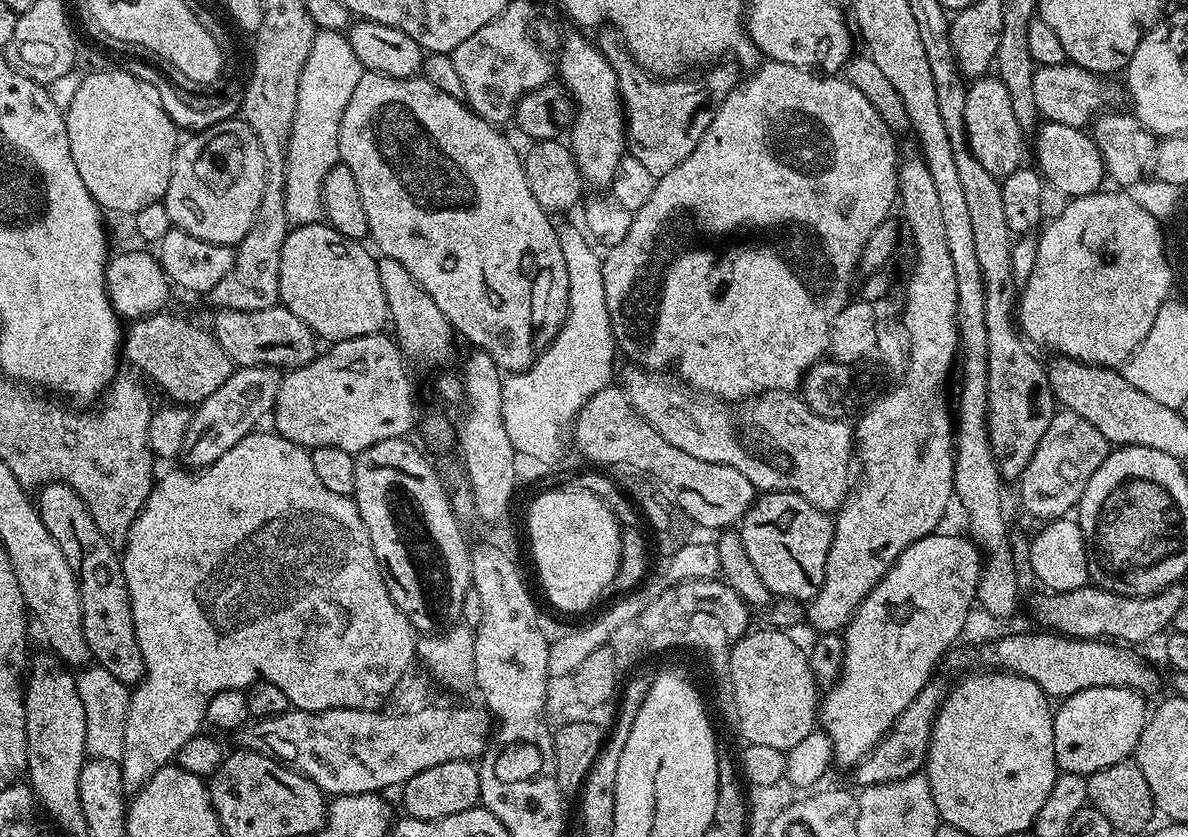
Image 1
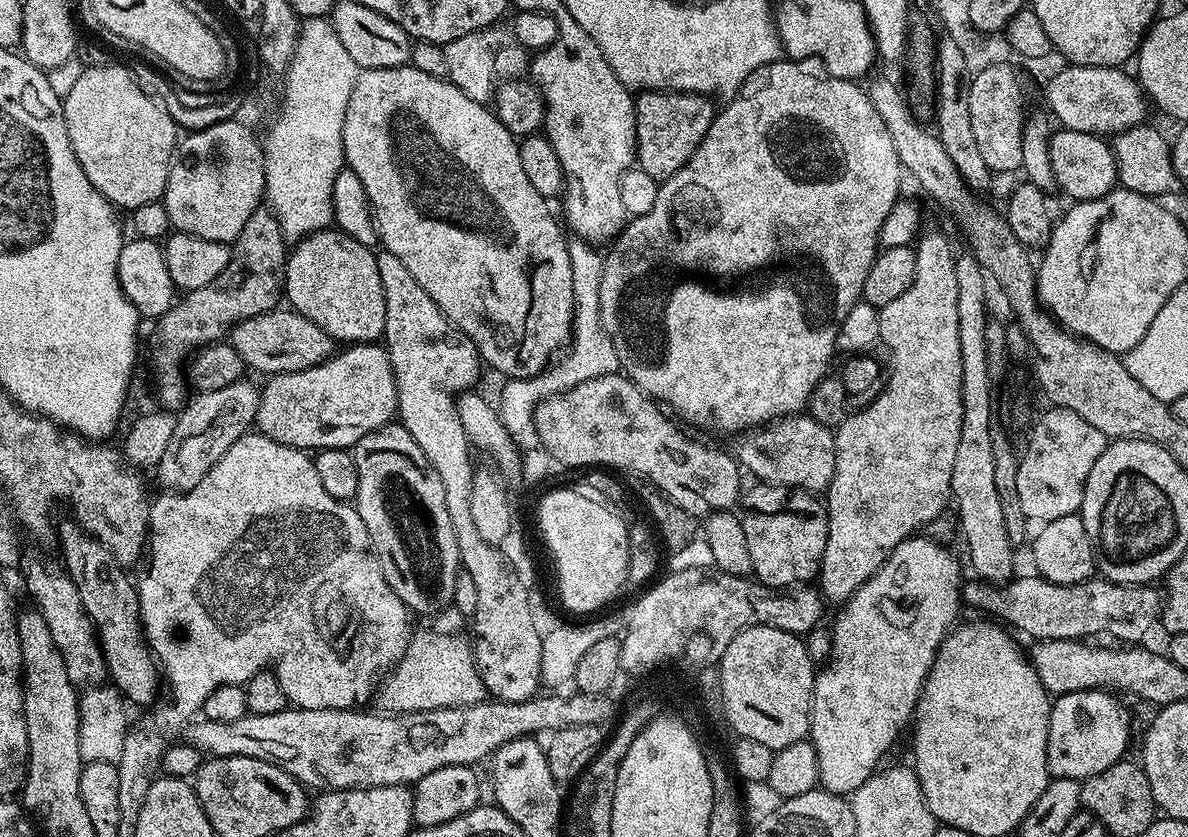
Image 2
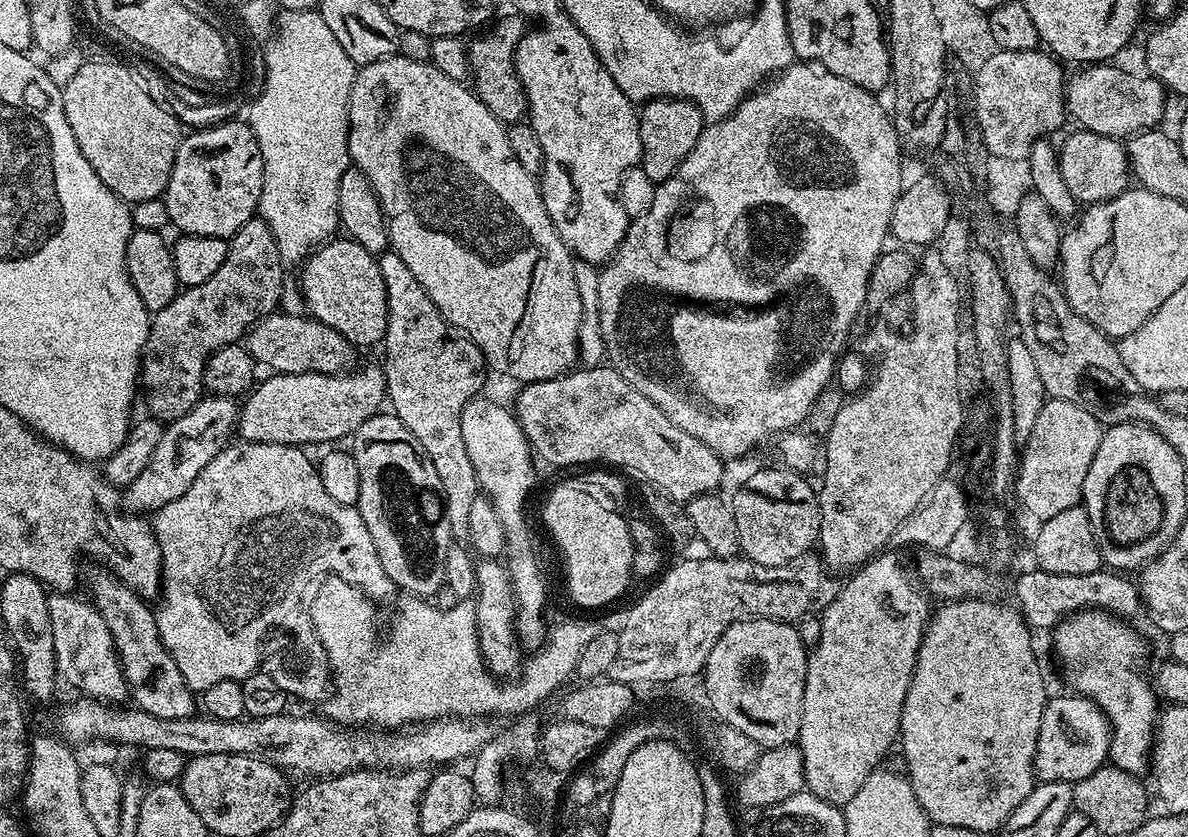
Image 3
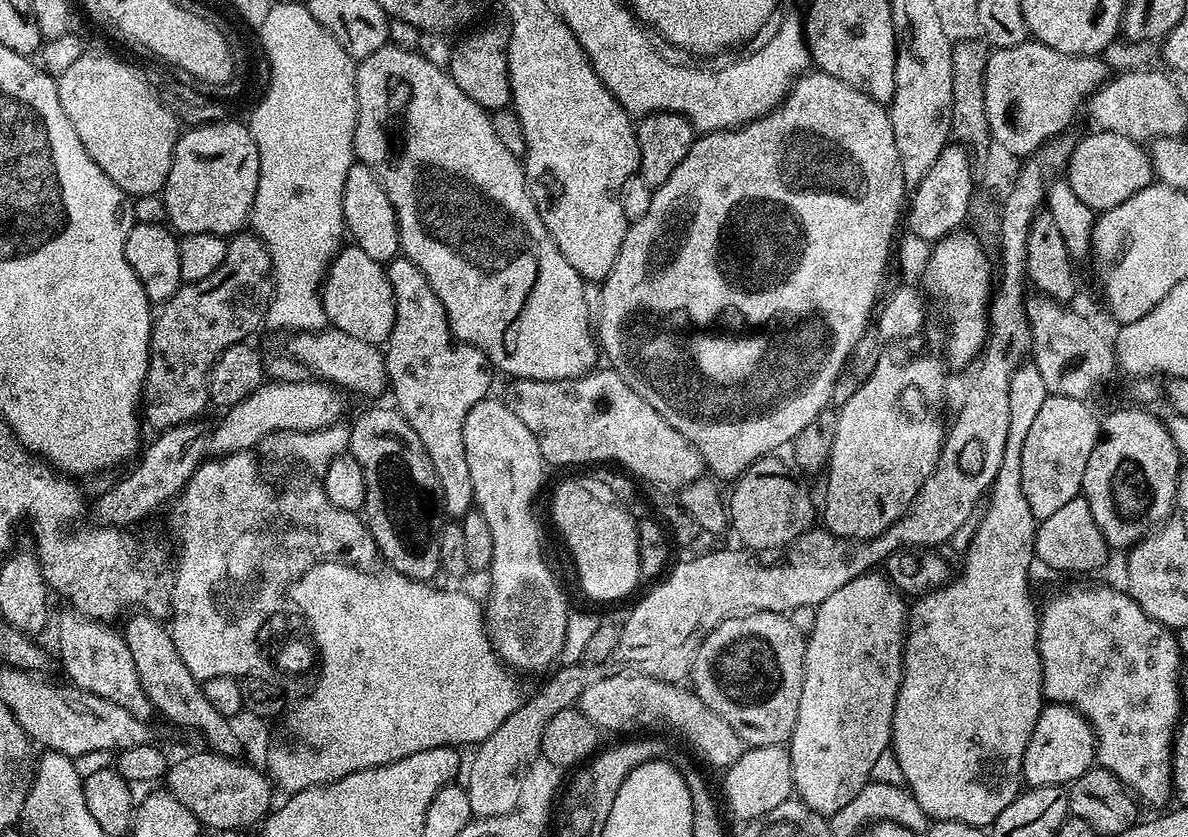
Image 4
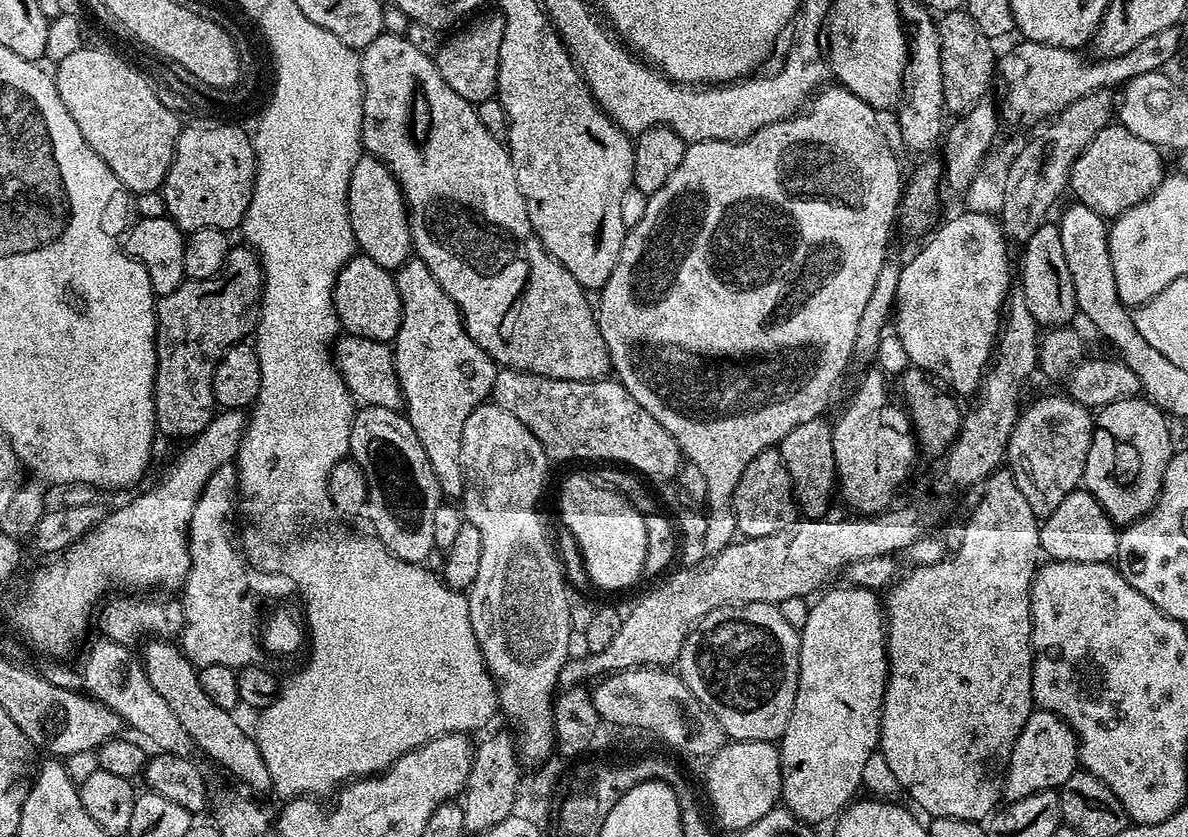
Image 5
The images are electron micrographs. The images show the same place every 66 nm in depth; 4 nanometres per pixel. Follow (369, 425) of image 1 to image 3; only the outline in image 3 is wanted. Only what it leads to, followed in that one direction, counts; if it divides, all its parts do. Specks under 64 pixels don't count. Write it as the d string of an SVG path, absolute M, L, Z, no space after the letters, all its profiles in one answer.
M379 363L368 364L361 372L345 370L335 376L307 372L306 374L279 374L269 375L269 380L261 379L247 393L246 399L240 408L238 421L238 436L241 441L266 442L267 444L294 444L309 446L308 444L328 444L340 442L340 439L351 437L352 433L362 426L370 417L381 411L380 403L386 400L384 387L384 370Z

